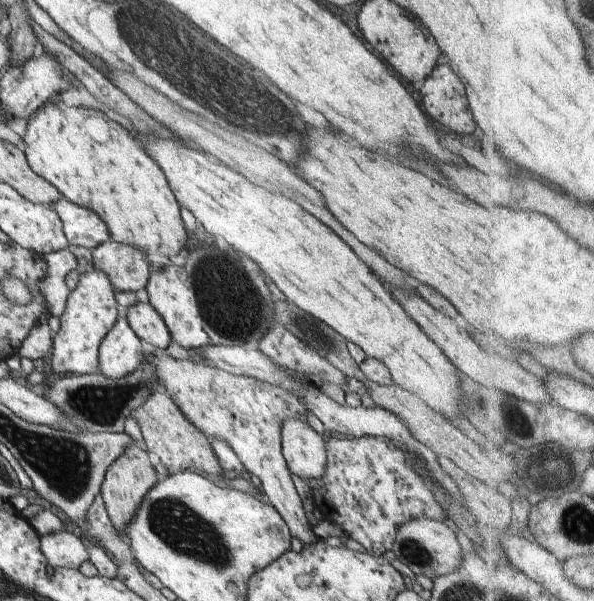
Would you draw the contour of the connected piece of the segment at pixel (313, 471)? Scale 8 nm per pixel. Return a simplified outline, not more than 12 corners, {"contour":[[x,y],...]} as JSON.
{"contour":[[303,420],[282,425],[291,473],[318,480],[327,467],[326,439]]}

